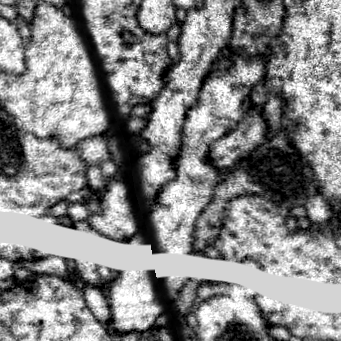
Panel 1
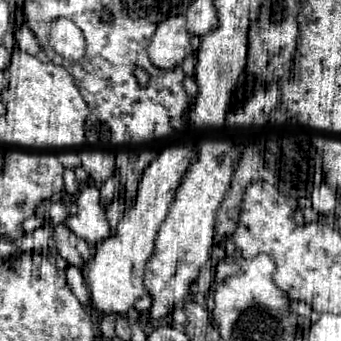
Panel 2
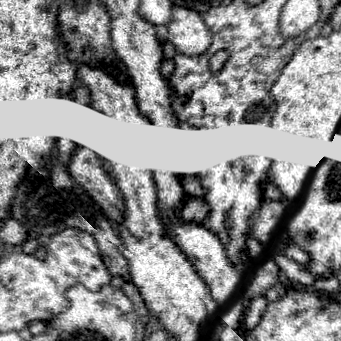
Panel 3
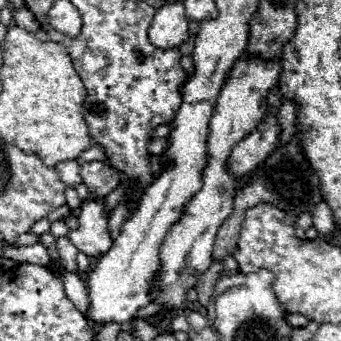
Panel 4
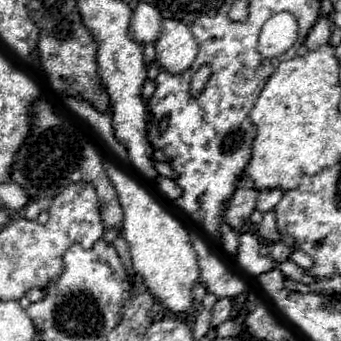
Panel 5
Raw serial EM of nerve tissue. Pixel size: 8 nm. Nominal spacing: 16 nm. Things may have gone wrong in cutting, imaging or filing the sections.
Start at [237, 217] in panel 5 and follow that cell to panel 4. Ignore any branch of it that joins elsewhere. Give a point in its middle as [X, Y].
[100, 180]

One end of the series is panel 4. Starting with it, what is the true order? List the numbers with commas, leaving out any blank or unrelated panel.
4, 1, 2, 3, 5

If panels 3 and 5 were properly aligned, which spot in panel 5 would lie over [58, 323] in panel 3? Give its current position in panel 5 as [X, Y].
[56, 289]

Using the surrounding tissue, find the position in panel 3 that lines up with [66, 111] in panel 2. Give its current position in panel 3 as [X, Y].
[296, 90]

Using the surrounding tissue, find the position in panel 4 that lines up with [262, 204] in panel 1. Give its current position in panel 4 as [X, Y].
[274, 214]

